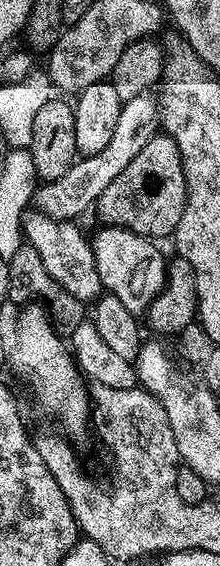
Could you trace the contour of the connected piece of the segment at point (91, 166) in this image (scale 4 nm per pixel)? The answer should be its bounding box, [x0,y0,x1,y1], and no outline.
[34,92,162,221]

